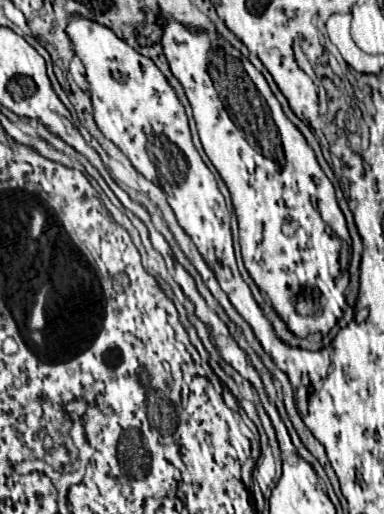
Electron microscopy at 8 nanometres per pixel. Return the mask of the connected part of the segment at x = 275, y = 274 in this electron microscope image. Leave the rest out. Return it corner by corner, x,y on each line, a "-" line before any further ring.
164,19
160,25
164,25
164,55
192,105
202,147
232,195
246,271
296,337
308,337
312,333
326,335
344,315
344,289
350,283
348,265
352,259
352,239
336,203
332,183
320,169
304,135
282,113
262,73
238,49
228,45
218,33
192,33
174,19

